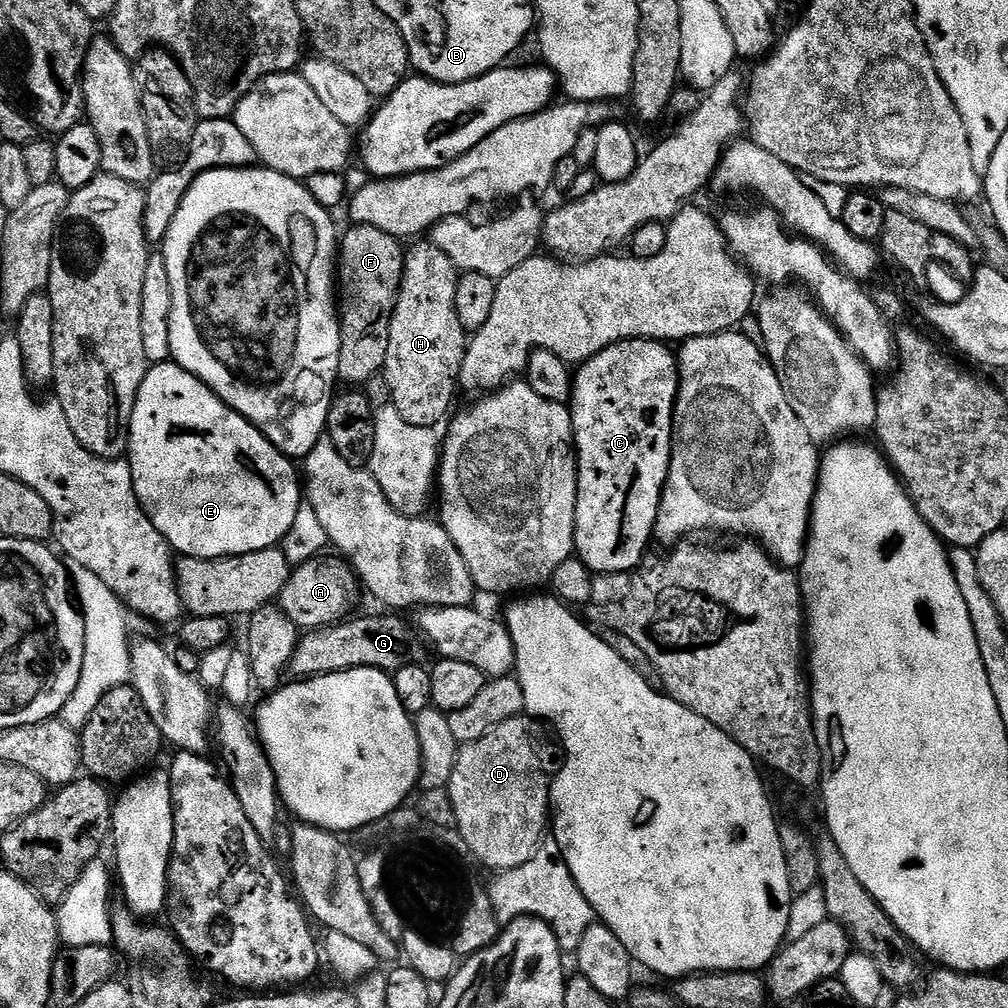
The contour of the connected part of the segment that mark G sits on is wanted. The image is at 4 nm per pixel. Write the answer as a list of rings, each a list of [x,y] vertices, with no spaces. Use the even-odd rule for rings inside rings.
[[[388,615],[392,616],[348,618],[327,628],[305,631],[299,637],[287,671],[293,672],[296,678],[328,676],[331,672],[345,672],[351,668],[377,668],[391,674],[407,664],[421,663],[425,659],[421,637],[408,629],[406,621],[396,617],[399,615]]]

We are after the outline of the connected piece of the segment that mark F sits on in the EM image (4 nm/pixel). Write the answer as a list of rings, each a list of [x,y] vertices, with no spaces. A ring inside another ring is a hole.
[[[358,224],[349,227],[349,232],[343,233],[342,239],[338,244],[338,327],[340,329],[340,365],[336,371],[337,377],[341,381],[344,380],[348,386],[363,386],[372,375],[378,375],[382,372],[384,363],[386,362],[386,350],[388,349],[388,331],[390,330],[390,322],[392,321],[392,305],[396,303],[396,291],[400,288],[401,274],[404,272],[404,253],[405,245],[397,237],[386,234],[386,230],[378,230],[374,226],[366,226]]]

